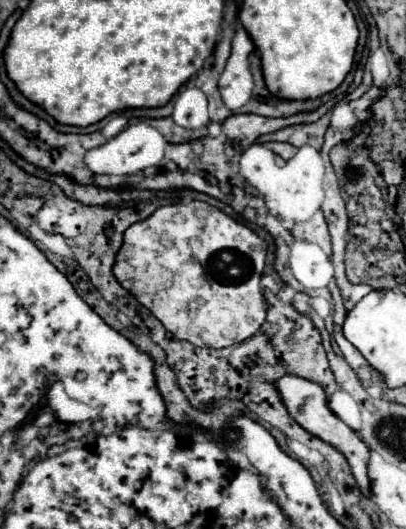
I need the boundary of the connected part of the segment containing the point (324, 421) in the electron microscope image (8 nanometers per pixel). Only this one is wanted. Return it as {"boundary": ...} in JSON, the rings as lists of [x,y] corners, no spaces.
{"boundary":[[[285,375],[285,377],[281,377],[281,379],[277,381],[277,389],[279,389],[281,399],[283,399],[283,403],[287,405],[291,417],[293,417],[303,429],[307,429],[311,435],[315,435],[315,437],[327,441],[329,445],[337,447],[337,449],[347,457],[347,461],[349,461],[349,465],[351,465],[351,473],[353,473],[353,477],[355,477],[355,481],[357,481],[361,493],[363,493],[365,497],[371,497],[371,479],[369,479],[369,475],[367,475],[367,465],[369,465],[371,451],[369,451],[369,447],[363,443],[363,439],[327,407],[327,395],[325,395],[323,387],[317,385],[317,383],[313,383],[313,381],[301,379],[301,377]]]}

